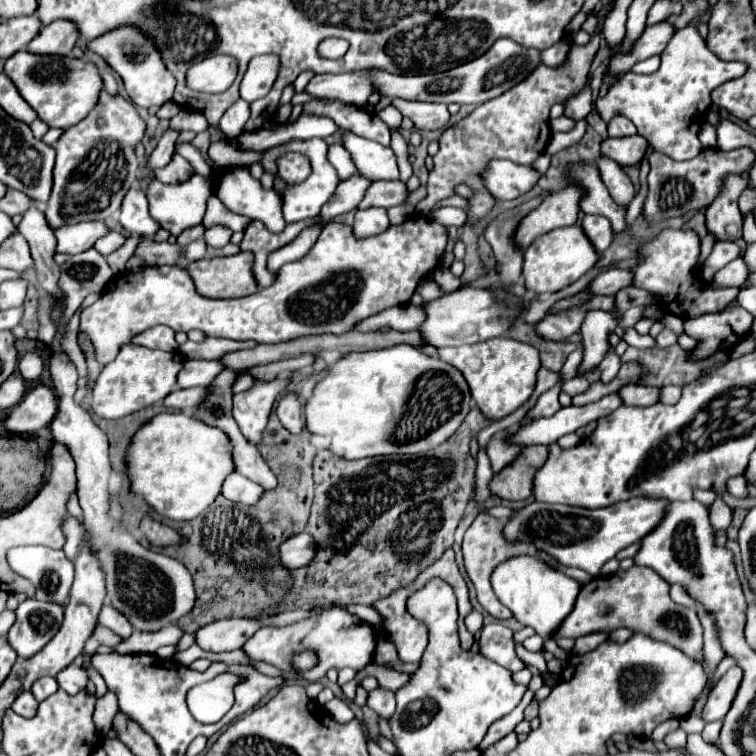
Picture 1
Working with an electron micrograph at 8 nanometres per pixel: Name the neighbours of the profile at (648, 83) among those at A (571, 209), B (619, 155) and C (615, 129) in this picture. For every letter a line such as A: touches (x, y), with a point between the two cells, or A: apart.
A: apart
B: touches (643, 137)
C: touches (628, 119)

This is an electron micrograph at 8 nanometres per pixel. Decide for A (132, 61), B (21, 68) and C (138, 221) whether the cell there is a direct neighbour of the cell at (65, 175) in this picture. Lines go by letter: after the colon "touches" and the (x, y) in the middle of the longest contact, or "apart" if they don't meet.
A: touches (134, 104)
B: touches (88, 114)
C: touches (126, 194)

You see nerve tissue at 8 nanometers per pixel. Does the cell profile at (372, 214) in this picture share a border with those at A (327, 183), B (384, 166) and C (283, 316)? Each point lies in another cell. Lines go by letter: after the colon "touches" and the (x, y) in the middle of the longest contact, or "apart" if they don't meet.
A: apart
B: apart
C: touches (369, 236)

